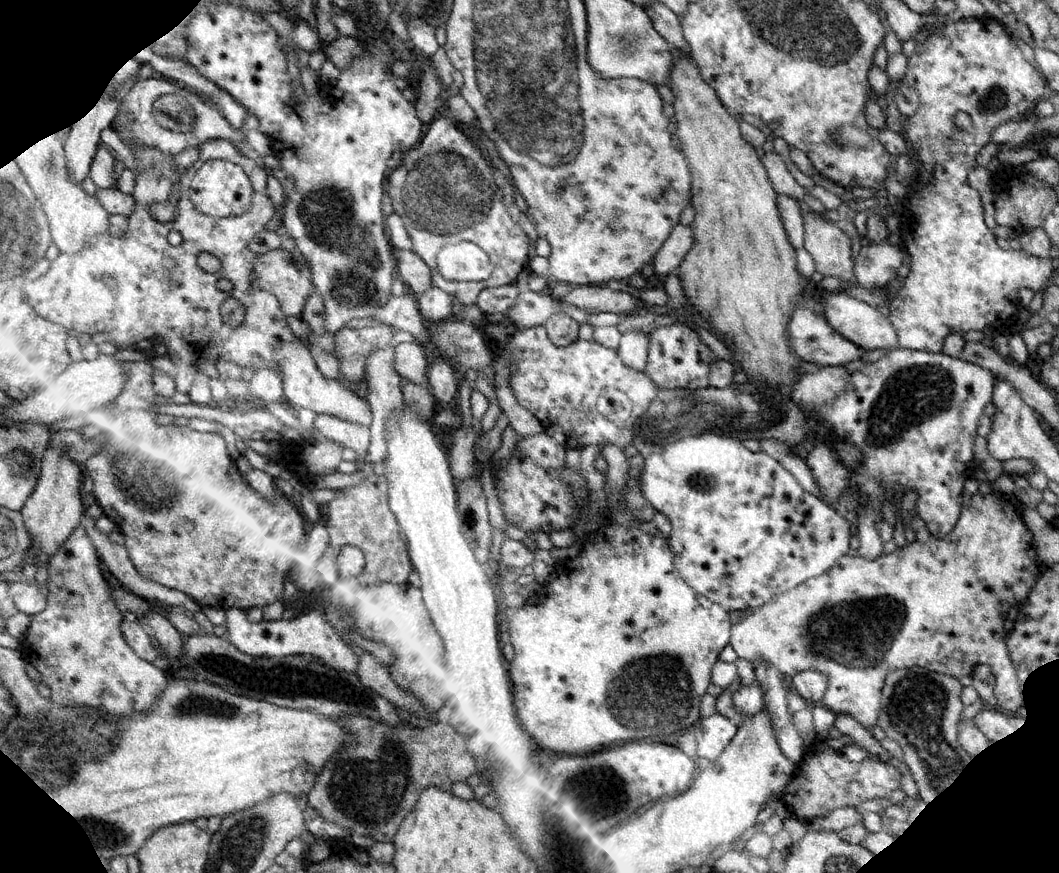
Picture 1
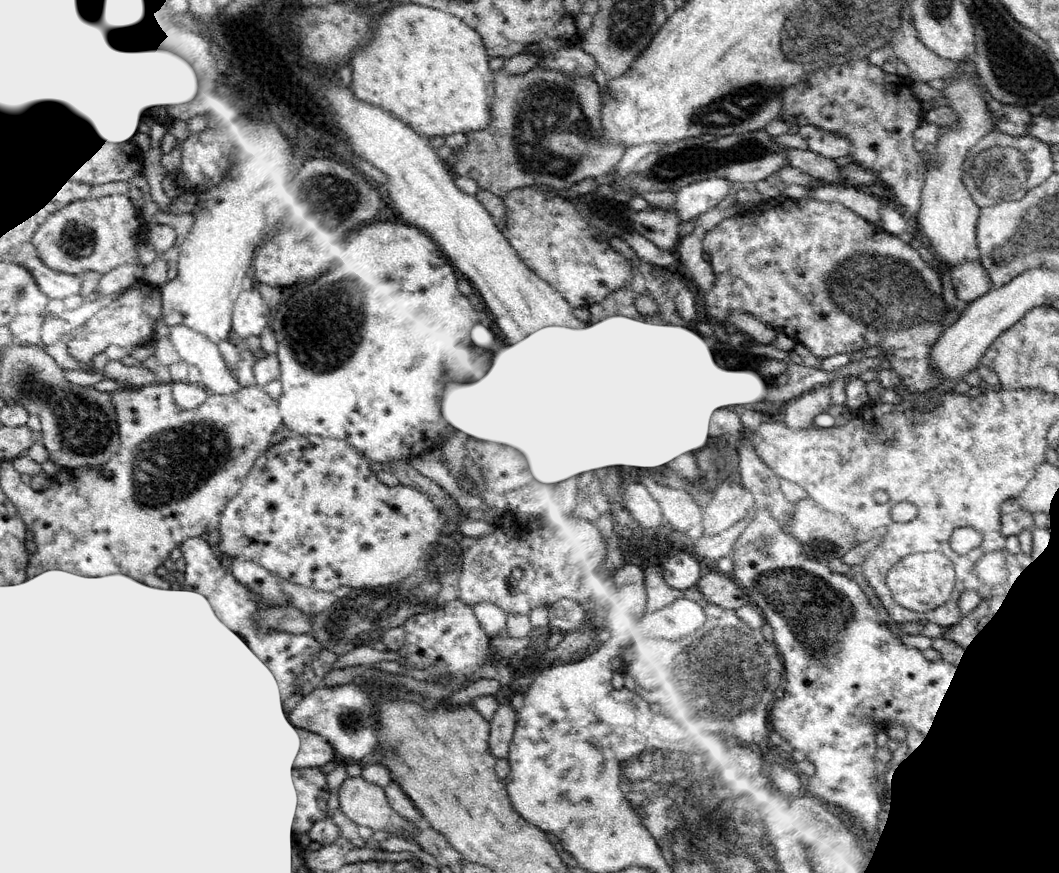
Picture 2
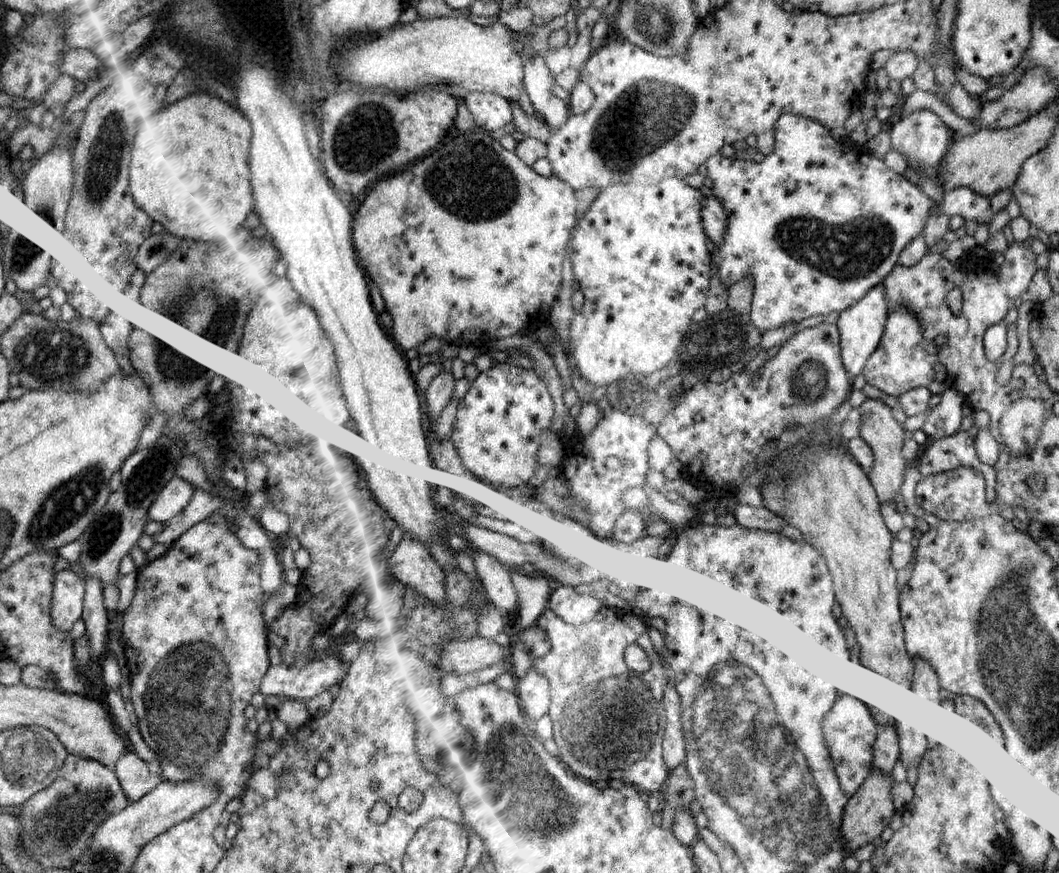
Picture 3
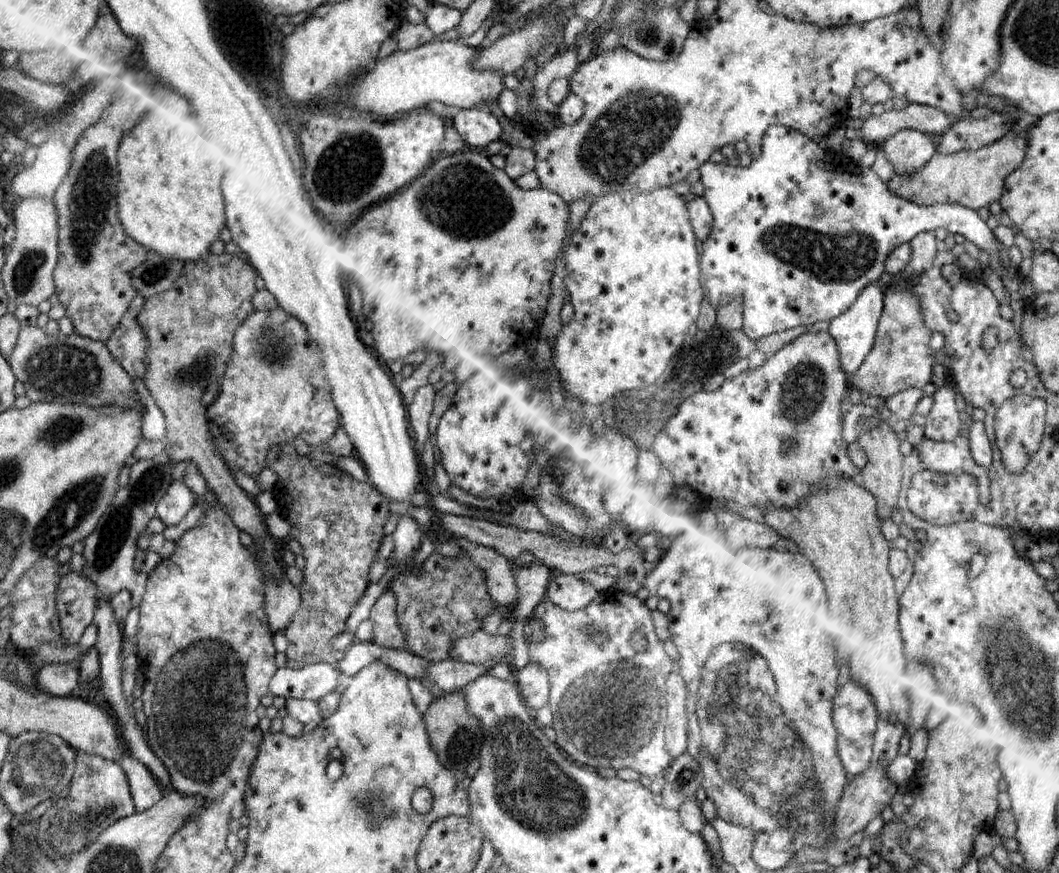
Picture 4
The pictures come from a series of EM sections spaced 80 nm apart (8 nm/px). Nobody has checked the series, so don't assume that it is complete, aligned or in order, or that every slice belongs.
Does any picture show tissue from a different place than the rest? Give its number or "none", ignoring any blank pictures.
none

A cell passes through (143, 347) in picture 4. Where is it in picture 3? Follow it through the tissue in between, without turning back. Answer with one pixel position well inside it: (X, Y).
(117, 324)

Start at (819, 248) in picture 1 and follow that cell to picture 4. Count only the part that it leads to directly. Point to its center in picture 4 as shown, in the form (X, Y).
(881, 477)

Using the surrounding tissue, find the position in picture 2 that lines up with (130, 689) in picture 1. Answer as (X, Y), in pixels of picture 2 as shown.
(801, 94)

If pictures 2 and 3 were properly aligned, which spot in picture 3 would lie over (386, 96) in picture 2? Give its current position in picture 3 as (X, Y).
(239, 152)

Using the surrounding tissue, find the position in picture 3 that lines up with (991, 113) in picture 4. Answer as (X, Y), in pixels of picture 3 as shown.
(1011, 93)

